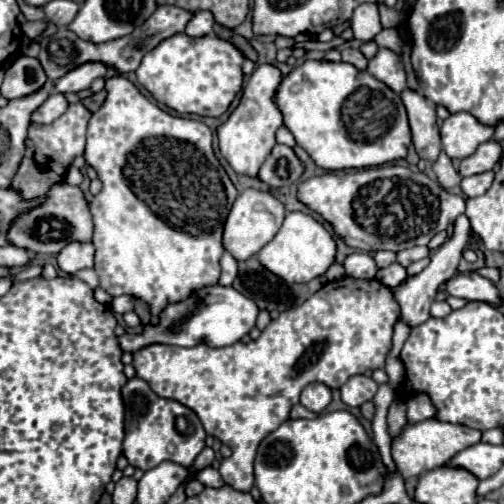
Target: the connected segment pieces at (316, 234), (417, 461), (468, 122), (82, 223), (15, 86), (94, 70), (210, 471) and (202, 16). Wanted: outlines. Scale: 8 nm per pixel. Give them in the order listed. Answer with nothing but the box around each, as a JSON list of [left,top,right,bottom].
[[257,212,335,282],[391,418,481,478],[441,112,493,158],[9,182,93,254],[1,56,47,100],[55,62,107,92],[197,468,225,488],[185,12,213,38]]

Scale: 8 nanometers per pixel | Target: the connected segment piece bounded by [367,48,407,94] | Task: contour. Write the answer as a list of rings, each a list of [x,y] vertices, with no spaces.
[[[381,48],[377,52],[377,56],[369,62],[367,72],[371,72],[377,80],[381,80],[383,84],[387,84],[393,92],[401,94],[407,86],[405,86],[405,70],[403,64],[399,60],[399,56],[391,50]]]

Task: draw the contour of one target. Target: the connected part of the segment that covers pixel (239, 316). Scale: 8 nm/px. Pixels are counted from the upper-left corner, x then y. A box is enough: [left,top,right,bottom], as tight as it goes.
[119,284,259,352]

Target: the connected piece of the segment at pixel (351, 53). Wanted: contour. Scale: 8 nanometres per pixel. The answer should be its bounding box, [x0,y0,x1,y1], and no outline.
[341,48,367,70]

